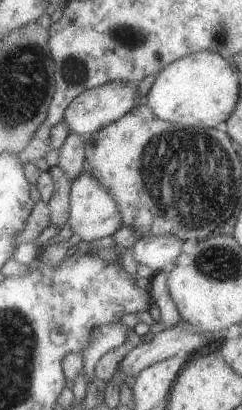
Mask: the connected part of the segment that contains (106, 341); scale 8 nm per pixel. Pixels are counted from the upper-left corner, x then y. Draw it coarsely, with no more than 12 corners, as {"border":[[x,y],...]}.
{"border":[[117,322],[96,327],[82,353],[88,382],[104,355],[128,342]]}

